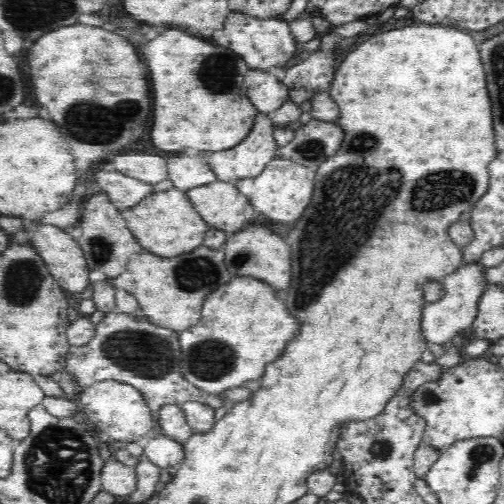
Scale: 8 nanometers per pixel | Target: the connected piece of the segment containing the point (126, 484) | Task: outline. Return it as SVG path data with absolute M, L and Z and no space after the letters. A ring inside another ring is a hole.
M111 457L101 470L101 488L116 498L129 496L136 486L134 468Z

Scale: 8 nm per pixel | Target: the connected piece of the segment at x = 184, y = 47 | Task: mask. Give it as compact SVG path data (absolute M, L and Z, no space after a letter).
M166 28L150 42L142 44L142 54L150 72L152 84L152 142L165 152L176 153L186 148L204 152L226 150L244 140L251 130L257 108L248 99L243 72L248 69L245 60L233 50L220 44L210 44L202 38L190 36L180 28Z

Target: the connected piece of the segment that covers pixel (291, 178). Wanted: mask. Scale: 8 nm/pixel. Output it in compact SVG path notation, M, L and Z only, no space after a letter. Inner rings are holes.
M278 155L270 159L257 175L237 178L235 187L250 201L256 212L260 212L272 220L276 218L276 222L290 224L290 222L294 222L294 218L298 218L298 214L302 214L304 206L310 200L314 175L314 168L311 169Z

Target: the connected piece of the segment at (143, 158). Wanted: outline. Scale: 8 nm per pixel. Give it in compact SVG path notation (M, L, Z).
M148 150L118 154L112 158L112 166L124 174L153 185L168 178L166 159Z

